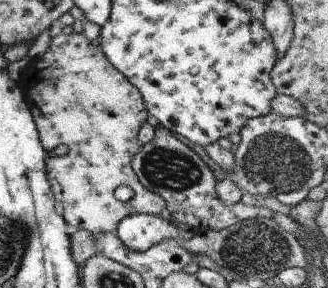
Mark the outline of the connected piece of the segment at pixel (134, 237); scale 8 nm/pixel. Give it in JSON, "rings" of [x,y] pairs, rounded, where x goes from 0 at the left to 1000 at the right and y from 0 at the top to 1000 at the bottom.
{"rings":[[[409,743],[387,750],[351,799],[360,833],[402,875],[445,875],[500,830],[546,833],[573,854],[595,809],[509,747]]]}

